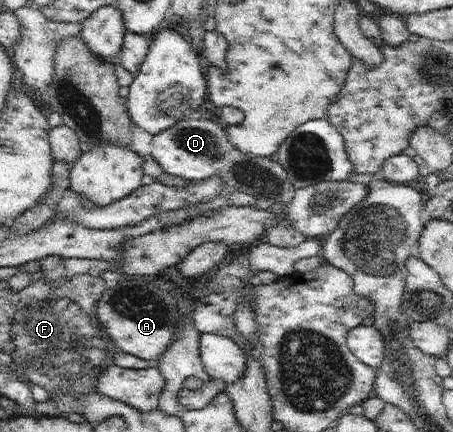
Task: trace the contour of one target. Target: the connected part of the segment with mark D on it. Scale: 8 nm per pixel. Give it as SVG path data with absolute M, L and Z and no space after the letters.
M202 118L177 122L175 126L154 136L151 156L165 173L195 182L219 175L223 178L225 186L255 197L257 209L264 209L276 216L276 223L263 234L267 243L281 248L293 248L304 241L304 234L284 219L285 207L293 201L294 187L289 183L283 166L269 157L243 155L237 147L233 147L226 130L217 123Z

